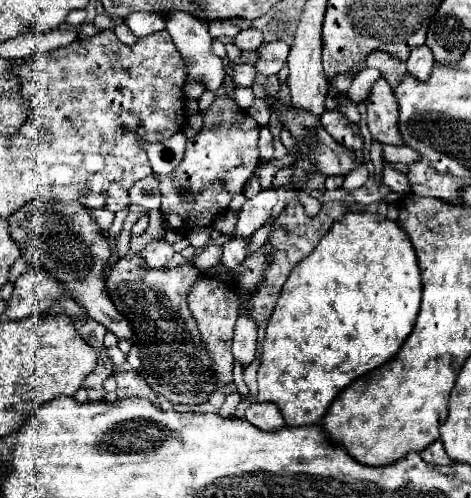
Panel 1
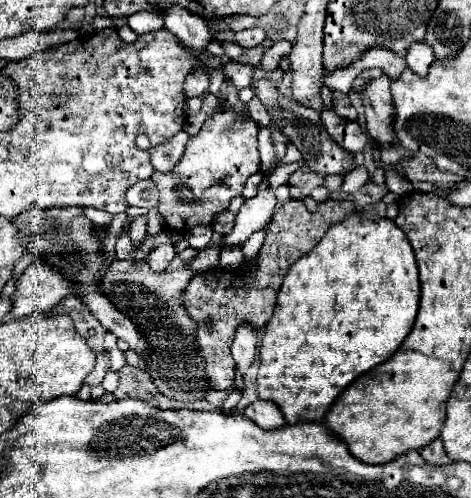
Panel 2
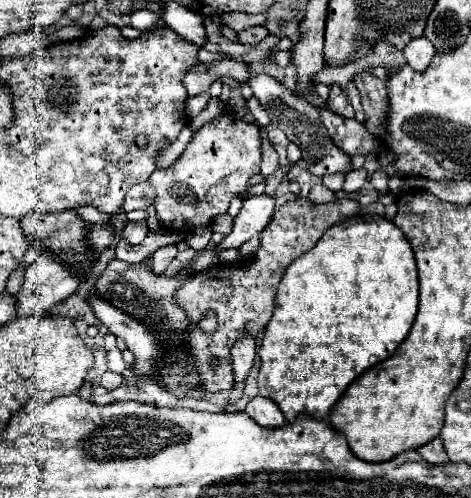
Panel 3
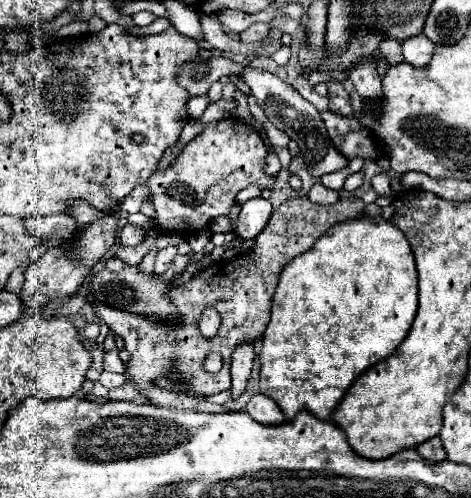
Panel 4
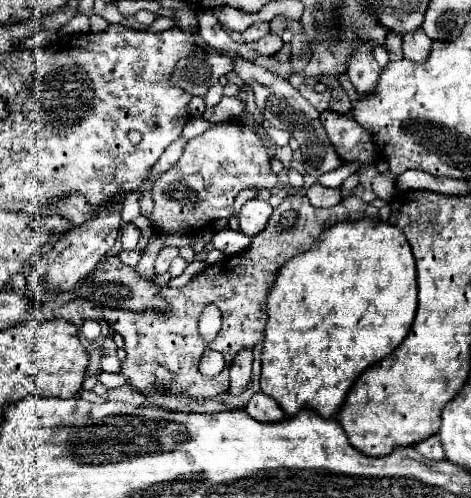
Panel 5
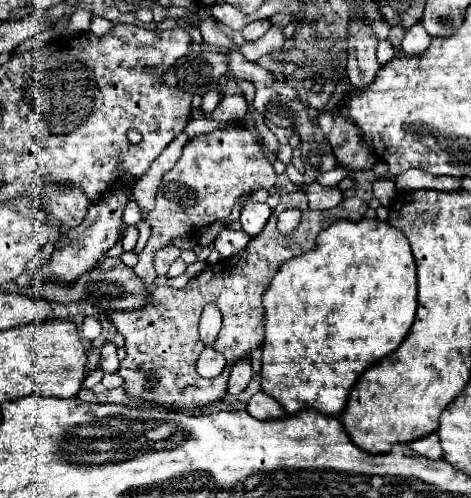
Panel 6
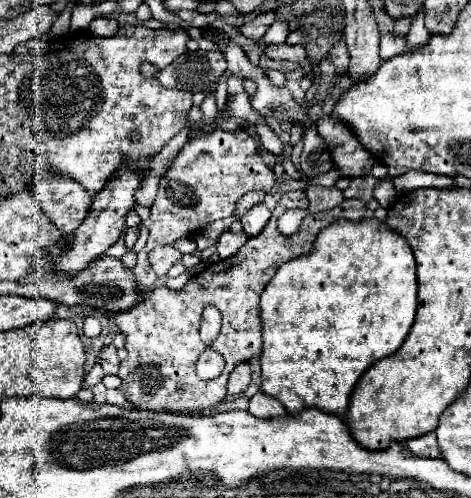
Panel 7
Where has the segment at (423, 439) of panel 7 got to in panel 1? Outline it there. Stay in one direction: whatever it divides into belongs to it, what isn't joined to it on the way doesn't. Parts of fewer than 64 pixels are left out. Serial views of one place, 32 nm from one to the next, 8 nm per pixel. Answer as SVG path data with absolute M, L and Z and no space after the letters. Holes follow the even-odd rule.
M436 440L432 442L426 450L420 452L420 456L428 462L428 464L452 464L452 460L448 458L444 446L442 446L442 440Z

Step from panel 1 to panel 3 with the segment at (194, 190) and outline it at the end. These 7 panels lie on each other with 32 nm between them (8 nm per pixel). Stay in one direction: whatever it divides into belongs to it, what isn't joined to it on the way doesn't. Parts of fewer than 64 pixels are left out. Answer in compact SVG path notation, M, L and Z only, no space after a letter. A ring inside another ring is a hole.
M234 114L204 124L180 158L170 168L156 170L148 180L156 190L154 206L162 228L184 234L194 228L210 226L216 216L228 212L232 198L246 190L250 178L260 176L260 162L262 142L256 124L248 124Z

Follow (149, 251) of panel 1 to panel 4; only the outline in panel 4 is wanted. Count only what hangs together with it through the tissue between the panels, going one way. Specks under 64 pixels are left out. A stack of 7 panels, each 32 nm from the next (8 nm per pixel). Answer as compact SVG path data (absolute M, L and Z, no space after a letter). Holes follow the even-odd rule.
M168 246L168 248L162 248L158 250L156 254L156 268L154 268L154 274L164 274L168 268L170 268L170 262L174 260L174 256L178 254L178 248L176 246Z

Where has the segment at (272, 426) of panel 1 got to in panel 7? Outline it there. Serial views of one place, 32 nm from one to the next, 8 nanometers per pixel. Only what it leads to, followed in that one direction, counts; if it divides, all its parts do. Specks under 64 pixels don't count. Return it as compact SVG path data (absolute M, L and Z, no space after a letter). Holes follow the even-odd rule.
M258 392L250 398L250 408L248 412L256 418L278 418L278 416L286 416L288 412L284 410L284 406L274 400L272 396L264 394L264 392Z

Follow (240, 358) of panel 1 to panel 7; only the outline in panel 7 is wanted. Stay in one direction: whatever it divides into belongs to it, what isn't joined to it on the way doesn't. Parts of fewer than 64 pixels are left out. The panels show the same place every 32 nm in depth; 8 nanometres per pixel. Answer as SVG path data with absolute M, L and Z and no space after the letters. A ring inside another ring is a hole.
M240 364L228 380L228 396L238 396L242 394L250 384L250 366L248 364Z

